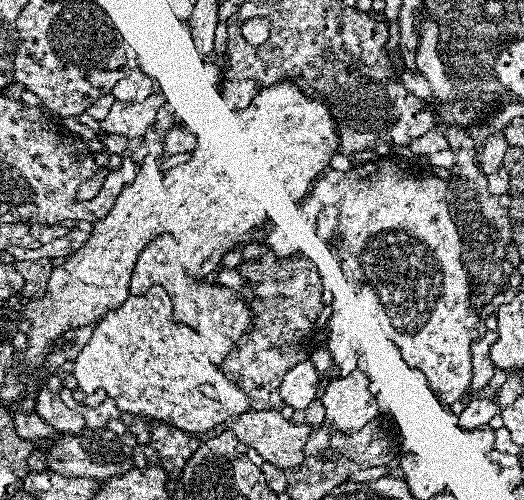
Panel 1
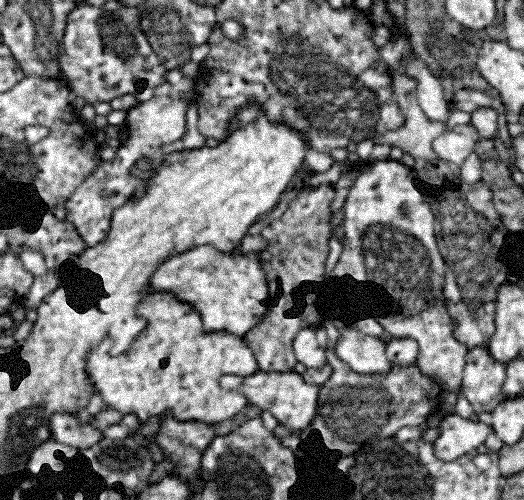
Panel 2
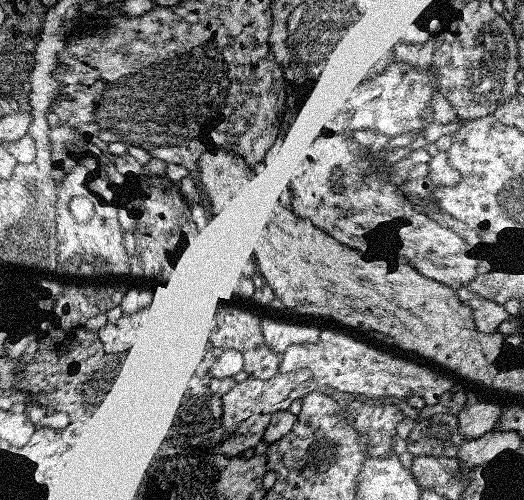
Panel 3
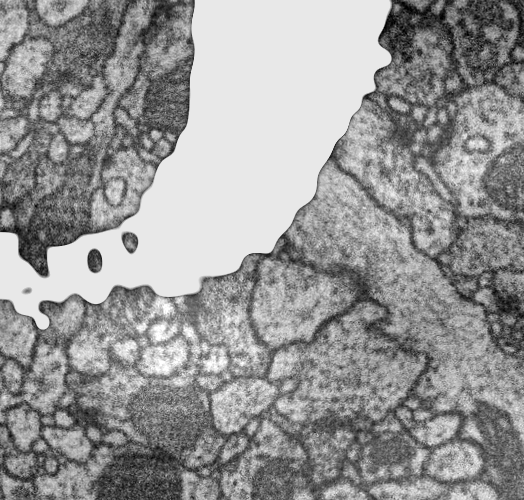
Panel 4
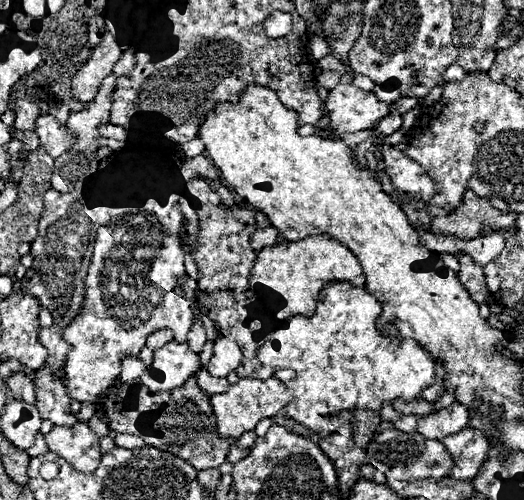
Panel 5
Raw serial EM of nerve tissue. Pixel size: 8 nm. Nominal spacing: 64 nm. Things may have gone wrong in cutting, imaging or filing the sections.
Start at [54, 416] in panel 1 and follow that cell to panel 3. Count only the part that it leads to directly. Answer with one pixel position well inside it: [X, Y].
[478, 420]

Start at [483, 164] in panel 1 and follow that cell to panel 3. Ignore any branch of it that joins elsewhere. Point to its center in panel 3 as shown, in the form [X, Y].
[23, 151]

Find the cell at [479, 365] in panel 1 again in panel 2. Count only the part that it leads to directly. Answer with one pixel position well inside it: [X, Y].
[469, 235]

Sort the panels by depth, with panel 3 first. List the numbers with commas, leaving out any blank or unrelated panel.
3, 4, 2, 5, 1

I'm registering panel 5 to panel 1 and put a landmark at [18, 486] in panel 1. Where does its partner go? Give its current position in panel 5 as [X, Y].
[485, 495]

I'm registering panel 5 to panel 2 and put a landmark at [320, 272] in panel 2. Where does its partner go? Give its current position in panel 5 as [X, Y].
[194, 264]

